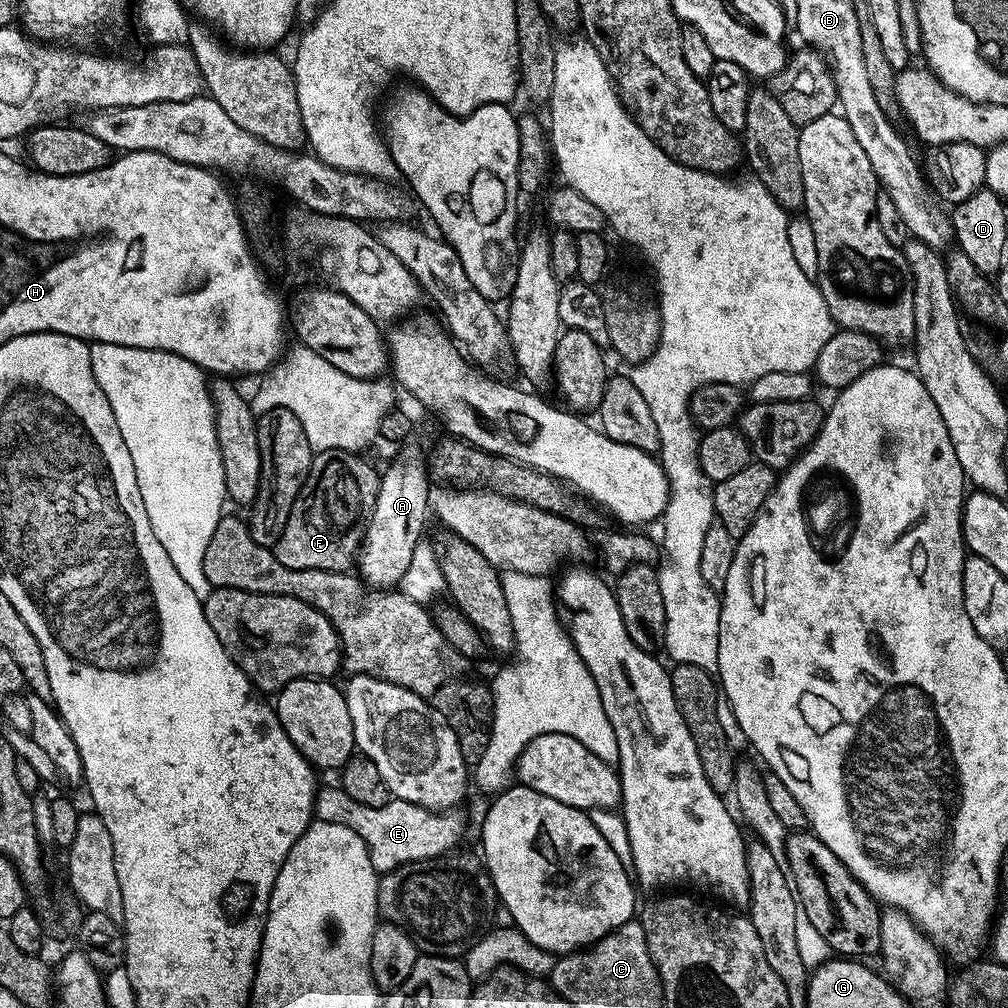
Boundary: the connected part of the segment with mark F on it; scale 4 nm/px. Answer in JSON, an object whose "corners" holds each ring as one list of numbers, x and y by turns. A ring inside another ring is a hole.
{"corners":[[326,450,313,455,310,474,274,549,282,566,290,566,290,570,346,572,357,563,381,478,381,473,375,472,362,457,346,450]]}

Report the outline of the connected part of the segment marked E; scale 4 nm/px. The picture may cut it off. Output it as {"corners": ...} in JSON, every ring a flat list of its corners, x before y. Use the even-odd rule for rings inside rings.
{"corners":[[324,785,317,791,315,819,344,825,355,831,367,844,371,865,378,874,392,872,404,864,435,859,451,853,468,830,467,817,456,810,440,811,418,806,405,800,389,799,386,806,370,807,357,802,339,785]]}

